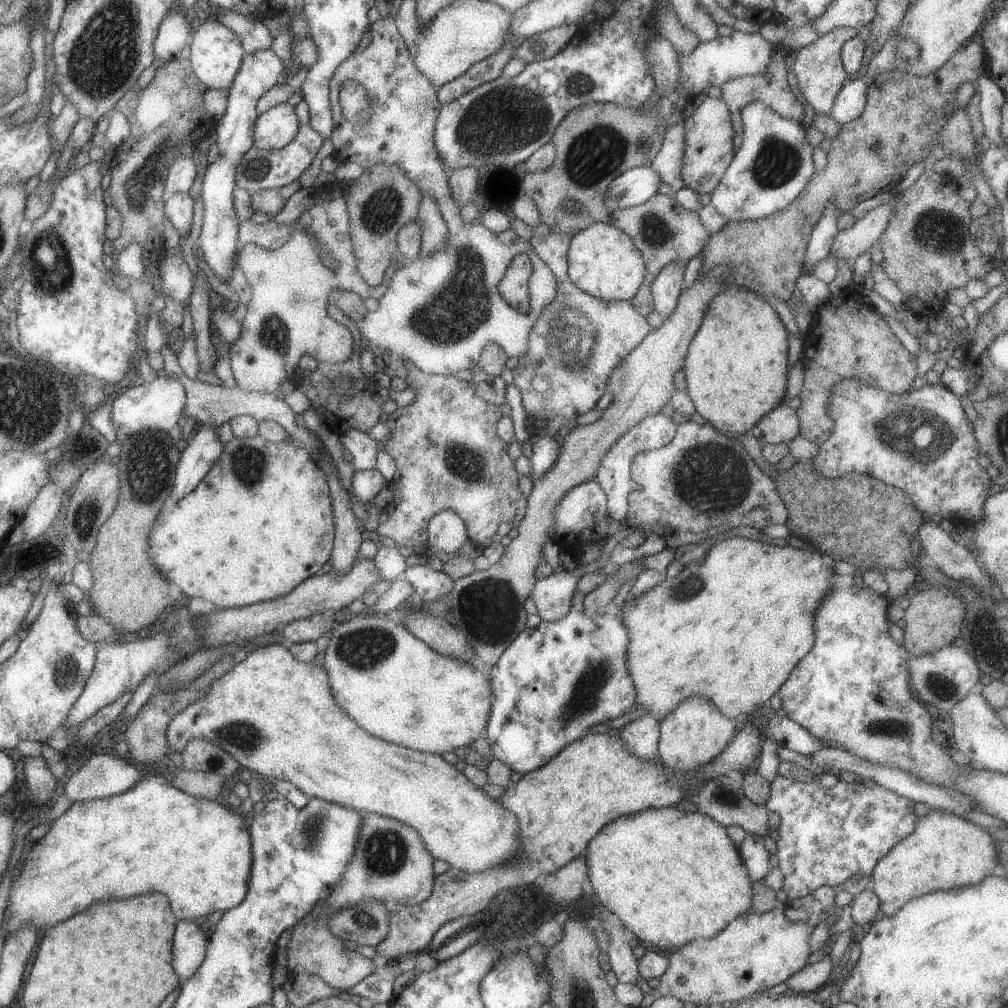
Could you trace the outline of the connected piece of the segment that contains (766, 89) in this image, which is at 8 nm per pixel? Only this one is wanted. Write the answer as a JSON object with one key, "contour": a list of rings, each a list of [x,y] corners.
{"contour":[[[773,50],[767,65],[766,74],[762,78],[755,75],[746,75],[745,77],[735,77],[721,84],[721,99],[729,109],[730,119],[733,130],[737,134],[742,132],[741,109],[750,102],[763,102],[767,108],[771,108],[775,114],[781,118],[795,120],[797,124],[802,124],[803,108],[801,103],[795,99],[791,92],[790,83],[787,82],[787,66],[785,66],[785,53],[780,50]]]}

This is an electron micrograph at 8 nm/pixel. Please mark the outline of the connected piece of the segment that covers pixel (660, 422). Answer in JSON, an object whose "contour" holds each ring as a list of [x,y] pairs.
{"contour":[[[661,413],[645,416],[639,424],[635,424],[633,428],[629,428],[621,438],[617,438],[617,442],[607,450],[607,454],[603,456],[603,460],[599,463],[599,468],[594,476],[594,481],[601,487],[607,498],[606,508],[610,520],[622,523],[625,521],[627,514],[627,498],[629,491],[632,490],[634,483],[630,480],[630,464],[631,458],[635,454],[651,449],[658,449],[671,442],[675,436],[676,424],[667,416]]]}

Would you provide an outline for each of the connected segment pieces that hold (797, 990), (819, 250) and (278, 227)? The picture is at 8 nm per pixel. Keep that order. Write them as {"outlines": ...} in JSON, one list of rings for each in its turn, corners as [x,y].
{"outlines":[[[[826,955],[818,962],[807,964],[801,970],[791,974],[785,985],[788,993],[797,995],[814,995],[822,987],[828,986],[828,979],[835,974],[831,969],[831,959]]],[[[829,202],[825,208],[821,218],[815,223],[815,226],[810,232],[809,242],[803,256],[803,273],[811,273],[813,264],[817,260],[823,260],[828,256],[831,242],[839,230],[837,230],[837,206],[833,202]]],[[[251,219],[238,222],[237,249],[253,243],[265,250],[275,250],[291,238],[291,224],[276,224],[271,220],[254,223]]]]}

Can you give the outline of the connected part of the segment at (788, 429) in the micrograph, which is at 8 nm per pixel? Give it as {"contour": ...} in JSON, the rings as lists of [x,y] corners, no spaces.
{"contour":[[[781,404],[764,414],[751,428],[751,434],[768,445],[788,444],[799,432],[796,410]]]}

